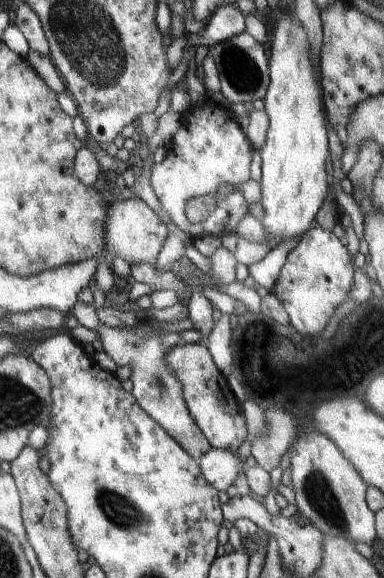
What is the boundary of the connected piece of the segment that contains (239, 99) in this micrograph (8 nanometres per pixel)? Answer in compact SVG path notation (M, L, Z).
M247 31L233 36L225 42L211 46L210 50L220 76L220 89L227 104L245 104L256 100L265 100L270 85L268 49L257 42Z

